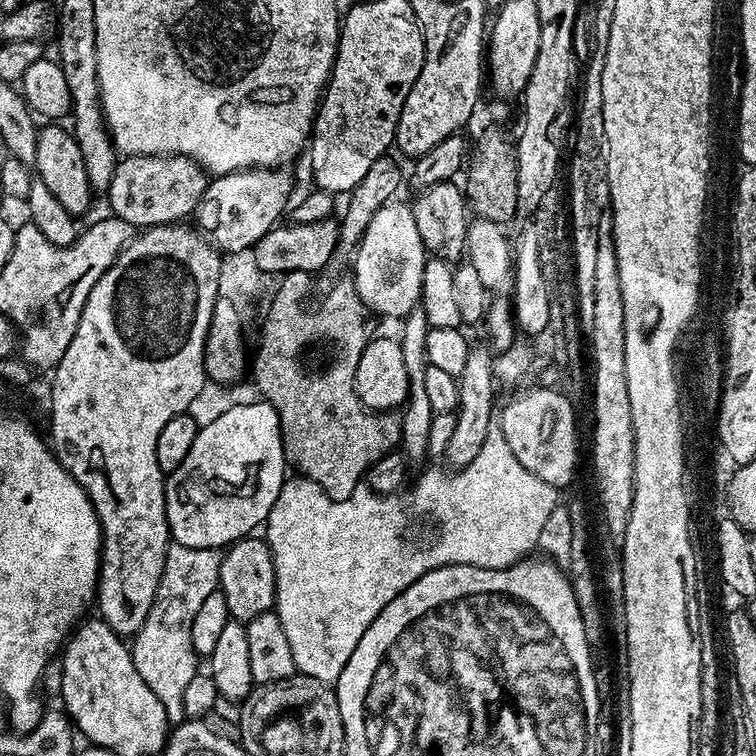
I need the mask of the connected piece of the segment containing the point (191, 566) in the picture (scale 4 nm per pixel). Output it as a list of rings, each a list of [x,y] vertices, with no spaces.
[[[173,543],[166,554],[166,566],[158,582],[158,594],[142,630],[138,630],[131,641],[134,666],[142,674],[142,682],[154,690],[158,702],[166,710],[169,721],[180,722],[185,719],[182,706],[182,694],[186,686],[198,672],[198,657],[190,642],[190,626],[194,623],[194,614],[202,607],[202,602],[217,591],[220,582],[221,553],[215,548],[187,548]]]

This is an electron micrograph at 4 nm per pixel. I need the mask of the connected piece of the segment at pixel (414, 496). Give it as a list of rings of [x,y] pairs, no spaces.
[[[499,430],[486,434],[482,450],[470,466],[453,472],[441,468],[426,469],[401,508],[399,495],[380,496],[367,486],[356,487],[345,500],[331,500],[318,482],[285,479],[266,521],[266,539],[276,571],[274,611],[282,622],[282,630],[286,630],[290,650],[294,650],[299,675],[335,685],[370,622],[423,572],[445,568],[447,564],[509,568],[537,547],[542,526],[558,505],[558,489],[550,482],[542,482],[538,474],[530,474],[514,458],[514,450],[506,446],[506,438]]]

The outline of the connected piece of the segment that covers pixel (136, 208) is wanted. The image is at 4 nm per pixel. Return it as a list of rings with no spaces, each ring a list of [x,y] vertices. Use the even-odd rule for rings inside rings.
[[[124,156],[117,159],[116,169],[106,191],[111,215],[117,216],[134,230],[157,228],[163,224],[187,221],[202,202],[210,176],[189,156]]]

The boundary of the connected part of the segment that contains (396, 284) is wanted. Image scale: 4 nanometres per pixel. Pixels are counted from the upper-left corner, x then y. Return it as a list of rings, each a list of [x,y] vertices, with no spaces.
[[[381,203],[378,214],[370,218],[364,237],[360,239],[360,245],[354,253],[355,260],[356,265],[353,266],[351,275],[354,277],[356,292],[369,312],[377,317],[403,318],[421,303],[426,253],[422,234],[418,234],[418,225],[415,224],[414,214],[407,203]]]

